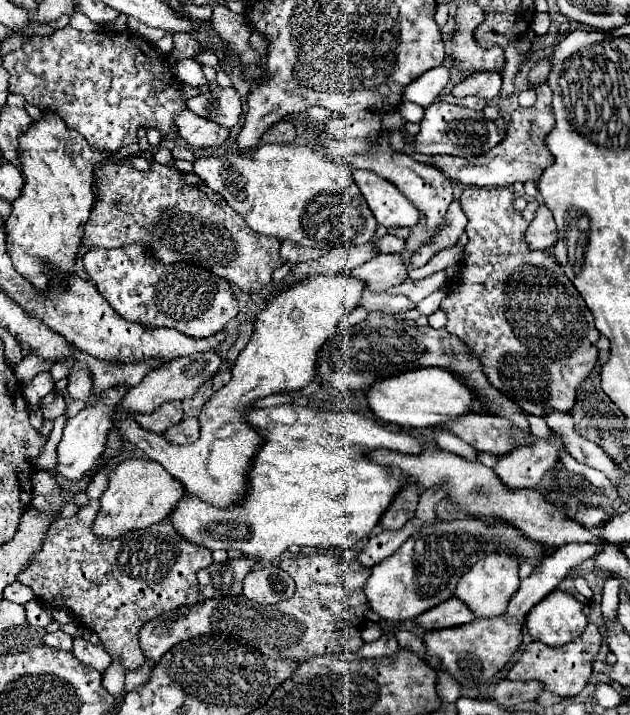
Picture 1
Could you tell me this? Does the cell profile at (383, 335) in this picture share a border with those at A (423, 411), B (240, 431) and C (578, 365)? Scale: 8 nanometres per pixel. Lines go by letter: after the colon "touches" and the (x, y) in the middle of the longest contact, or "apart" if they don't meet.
A: touches (427, 367)
B: touches (317, 353)
C: touches (484, 371)

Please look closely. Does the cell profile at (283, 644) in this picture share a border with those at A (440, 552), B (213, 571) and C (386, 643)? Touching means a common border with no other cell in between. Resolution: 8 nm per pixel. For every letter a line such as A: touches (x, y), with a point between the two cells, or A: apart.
A: touches (363, 589)
B: touches (221, 596)
C: touches (358, 646)

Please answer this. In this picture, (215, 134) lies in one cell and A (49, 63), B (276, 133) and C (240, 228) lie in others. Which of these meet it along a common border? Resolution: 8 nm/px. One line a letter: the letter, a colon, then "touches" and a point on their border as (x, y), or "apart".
A: touches (175, 117)
B: apart
C: apart

